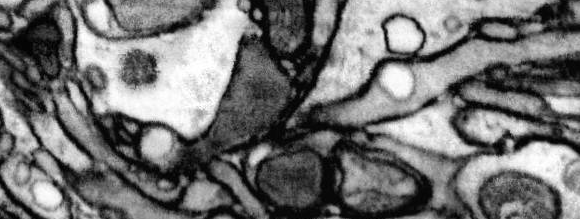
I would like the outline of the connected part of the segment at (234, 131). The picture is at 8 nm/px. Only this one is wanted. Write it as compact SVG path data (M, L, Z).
M256 48L242 50L242 58L238 58L236 76L222 102L218 120L210 128L210 134L206 134L206 138L200 138L198 142L186 144L164 126L142 126L142 132L138 136L138 154L142 156L142 160L150 162L158 170L158 174L174 178L182 166L198 168L204 166L210 158L218 156L220 152L256 142L260 138L258 134L278 124L282 114L296 98L298 84L290 78L282 80L276 62L266 62L266 54L258 54Z

